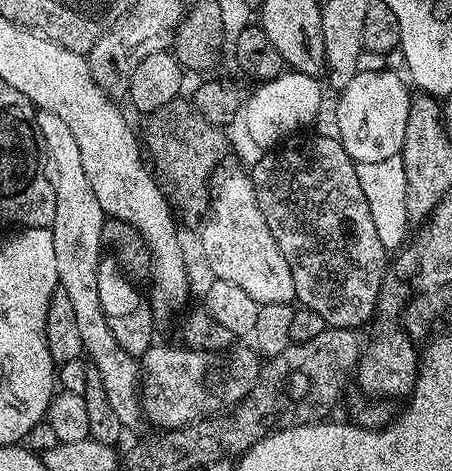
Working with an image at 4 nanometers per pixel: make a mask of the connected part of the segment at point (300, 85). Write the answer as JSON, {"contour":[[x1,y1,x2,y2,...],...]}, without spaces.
{"contour":[[292,71,280,73,270,81,260,82,250,97,248,94,243,105,243,121,245,119,245,129,250,139,257,145,277,147,288,142,292,133,307,128,321,109,321,83,316,77]]}

